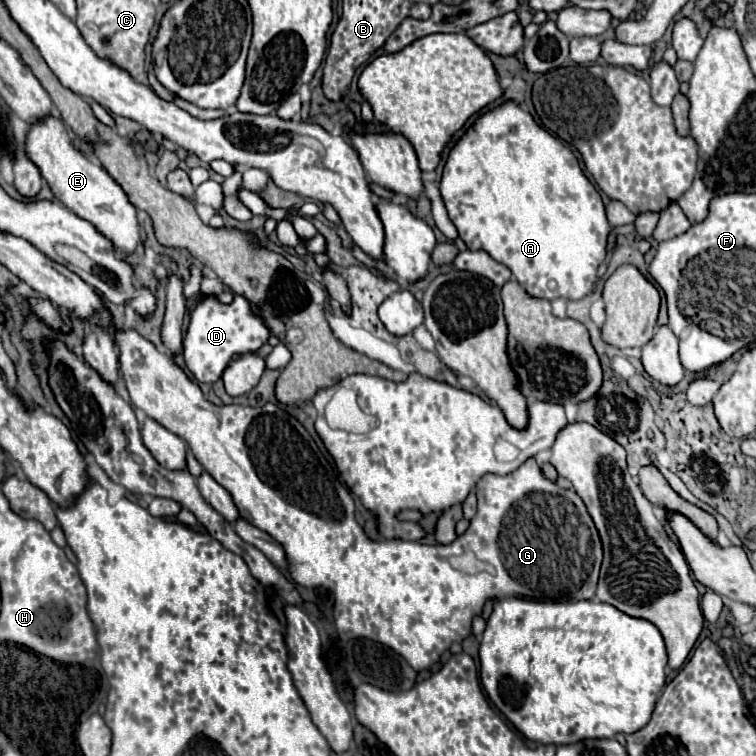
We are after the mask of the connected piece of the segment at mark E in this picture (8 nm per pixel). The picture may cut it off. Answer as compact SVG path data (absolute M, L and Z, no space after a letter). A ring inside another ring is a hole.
M46 116L42 122L30 128L30 134L26 138L26 154L38 166L54 196L70 212L94 224L94 228L114 244L114 250L118 250L118 254L134 254L136 248L144 244L136 206L128 200L126 192L104 168L100 168L92 158L84 156L74 146L72 136L66 132L64 122L60 118Z

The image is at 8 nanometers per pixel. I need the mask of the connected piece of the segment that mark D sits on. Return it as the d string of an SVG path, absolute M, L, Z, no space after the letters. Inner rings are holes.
M200 296L190 314L190 324L184 336L184 360L198 382L216 382L220 380L234 354L258 350L262 344L268 342L268 336L270 330L250 310L246 298L236 296L234 302L226 306L218 302L216 296Z

